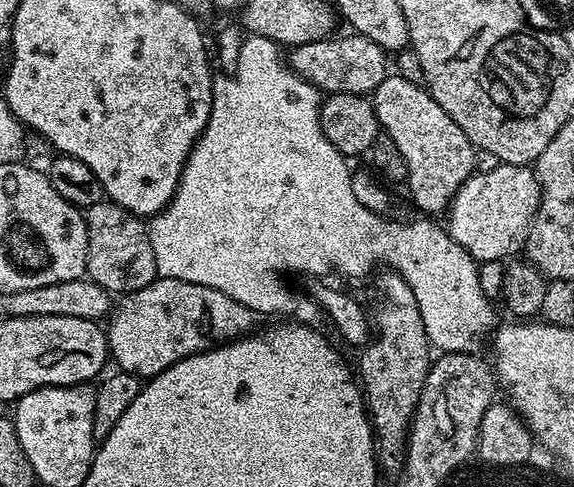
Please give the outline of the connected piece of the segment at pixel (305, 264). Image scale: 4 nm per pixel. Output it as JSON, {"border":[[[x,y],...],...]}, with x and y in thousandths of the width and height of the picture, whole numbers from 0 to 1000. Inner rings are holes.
{"border":[[[436,72],[425,86],[425,99],[422,103],[422,123],[418,131],[418,158],[406,164],[387,164],[380,170],[378,193],[373,199],[373,209],[369,211],[369,228],[366,230],[366,242],[362,253],[355,261],[355,269],[345,281],[345,292],[338,296],[336,310],[328,318],[324,329],[324,341],[317,345],[317,357],[310,370],[310,382],[307,392],[300,400],[300,409],[289,427],[279,437],[270,437],[267,446],[260,448],[258,468],[261,472],[261,497],[265,499],[265,515],[272,524],[272,548],[275,550],[275,569],[298,569],[300,573],[321,573],[328,581],[348,581],[348,589],[369,589],[371,593],[382,593],[390,598],[390,606],[399,606],[402,614],[411,614],[411,622],[425,622],[432,632],[441,639],[444,647],[456,647],[456,643],[491,643],[484,647],[498,647],[505,634],[505,618],[490,602],[491,577],[484,571],[484,561],[491,561],[497,552],[521,552],[526,561],[598,561],[603,569],[631,569],[636,561],[650,563],[653,559],[652,544],[666,544],[659,548],[671,548],[674,554],[695,561],[697,567],[711,581],[711,589],[718,589],[718,598],[725,606],[725,630],[732,630],[732,655],[739,655],[739,680],[746,688],[751,710],[765,727],[774,725],[826,725],[831,719],[831,708],[838,704],[840,698],[852,694],[855,690],[857,678],[862,674],[864,657],[861,659],[861,634],[857,628],[855,612],[843,606],[843,598],[836,598],[836,565],[833,563],[834,538],[828,536],[822,524],[815,524],[815,515],[808,515],[808,507],[801,507],[801,499],[794,499],[787,489],[784,489],[782,476],[775,468],[770,470],[761,462],[761,452],[756,450],[728,450],[735,454],[714,454],[706,462],[700,454],[678,454],[679,446],[662,439],[650,437],[634,425],[632,419],[620,409],[617,394],[613,390],[613,376],[610,366],[613,361],[613,347],[608,347],[605,324],[598,322],[592,310],[585,310],[585,302],[578,302],[578,294],[571,292],[571,277],[564,277],[564,269],[557,261],[557,228],[561,226],[561,211],[564,205],[563,193],[554,185],[554,181],[544,170],[531,166],[521,150],[512,148],[505,140],[500,119],[495,115],[493,103],[488,92],[477,86],[474,80],[449,76]]]}

